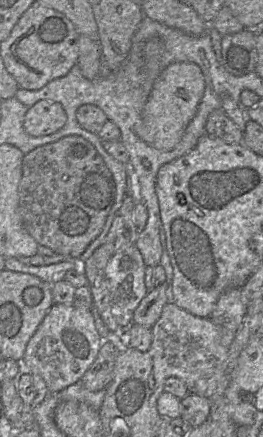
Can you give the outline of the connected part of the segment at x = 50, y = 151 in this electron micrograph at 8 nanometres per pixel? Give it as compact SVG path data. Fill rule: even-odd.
M78 135L39 146L23 157L19 206L27 232L56 254L79 258L102 232L115 202L111 171L95 147Z

